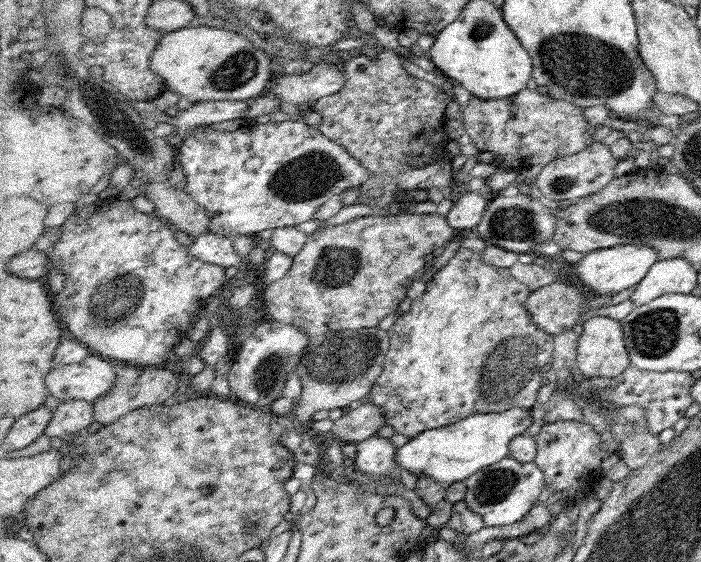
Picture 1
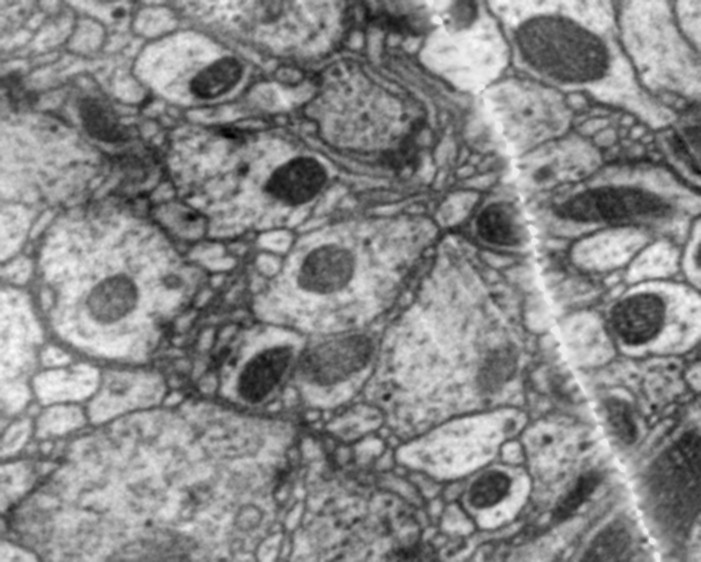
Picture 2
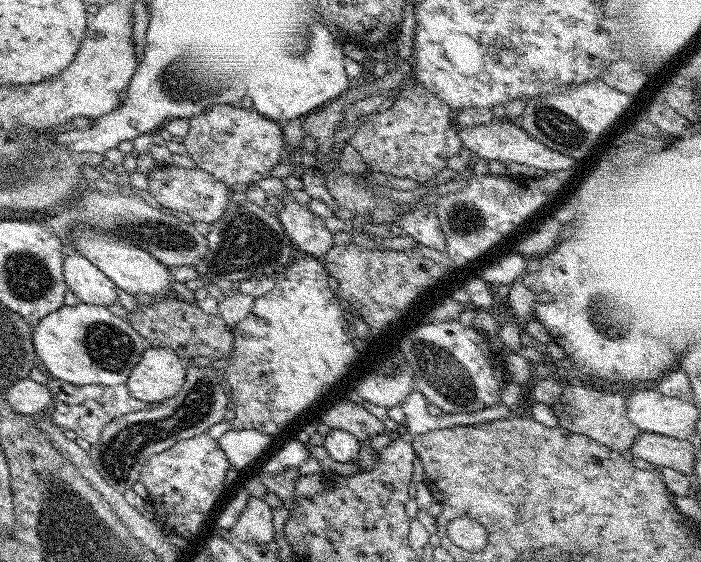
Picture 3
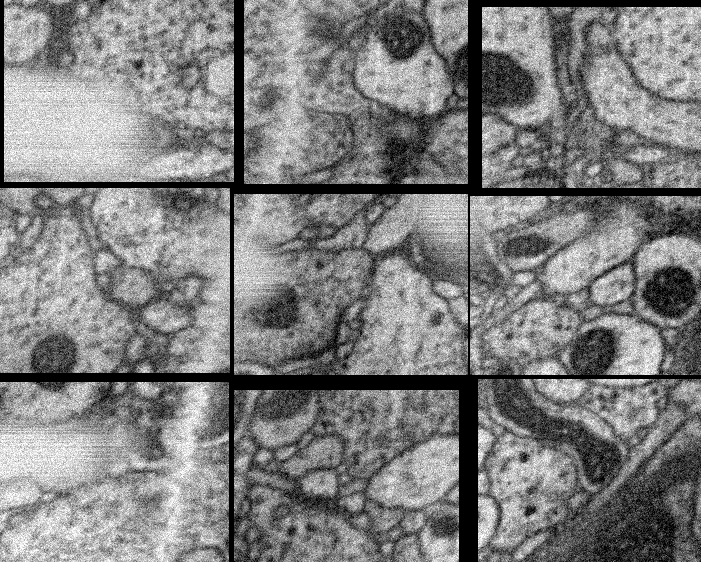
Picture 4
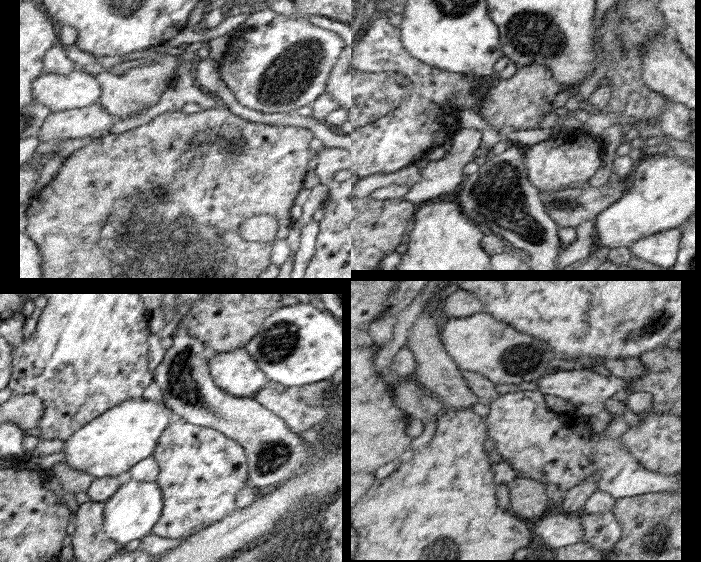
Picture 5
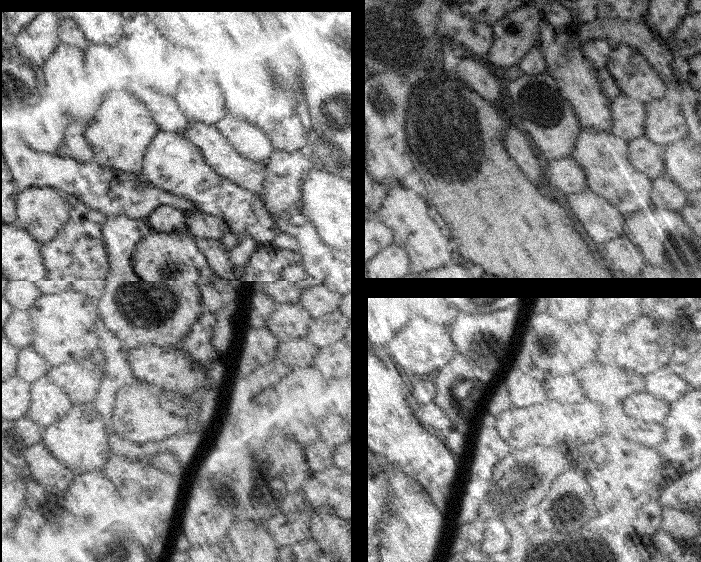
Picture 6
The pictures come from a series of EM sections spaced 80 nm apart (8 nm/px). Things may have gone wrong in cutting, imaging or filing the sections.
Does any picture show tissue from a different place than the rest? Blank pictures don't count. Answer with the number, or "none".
6

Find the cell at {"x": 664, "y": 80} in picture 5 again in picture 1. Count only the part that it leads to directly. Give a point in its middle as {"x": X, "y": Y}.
{"x": 669, "y": 42}

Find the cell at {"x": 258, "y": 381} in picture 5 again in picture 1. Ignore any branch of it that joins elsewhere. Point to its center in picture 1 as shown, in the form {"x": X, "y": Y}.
{"x": 603, "y": 352}

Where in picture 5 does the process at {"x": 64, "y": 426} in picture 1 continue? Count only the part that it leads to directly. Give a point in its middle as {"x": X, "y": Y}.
{"x": 94, "y": 121}

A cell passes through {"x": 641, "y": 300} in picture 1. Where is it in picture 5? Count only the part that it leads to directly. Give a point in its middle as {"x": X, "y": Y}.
{"x": 661, "y": 249}

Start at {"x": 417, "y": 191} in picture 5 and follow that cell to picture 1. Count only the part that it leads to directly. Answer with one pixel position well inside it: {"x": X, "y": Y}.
{"x": 468, "y": 211}

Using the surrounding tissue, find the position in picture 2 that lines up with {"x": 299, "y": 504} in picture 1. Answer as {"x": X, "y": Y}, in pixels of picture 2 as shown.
{"x": 292, "y": 507}

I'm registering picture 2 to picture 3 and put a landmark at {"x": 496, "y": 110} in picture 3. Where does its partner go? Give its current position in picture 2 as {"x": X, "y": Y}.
{"x": 269, "y": 73}

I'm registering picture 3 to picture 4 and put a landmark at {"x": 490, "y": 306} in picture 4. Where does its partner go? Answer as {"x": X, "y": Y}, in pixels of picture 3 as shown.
{"x": 213, "y": 302}

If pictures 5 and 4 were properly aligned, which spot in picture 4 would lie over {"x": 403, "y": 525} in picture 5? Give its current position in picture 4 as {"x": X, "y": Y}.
{"x": 14, "y": 322}

